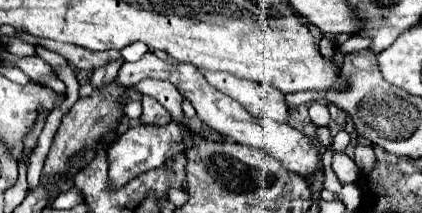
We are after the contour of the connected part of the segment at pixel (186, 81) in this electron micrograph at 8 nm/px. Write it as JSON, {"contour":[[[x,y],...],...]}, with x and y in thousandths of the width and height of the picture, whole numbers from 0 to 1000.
{"contour":[[[351,244],[327,291],[294,291],[284,338],[280,338],[280,394],[294,404],[294,413],[318,413],[327,385],[336,385],[346,366],[408,385],[422,413],[422,432],[455,479],[455,498],[469,526],[469,554],[483,582],[493,582],[502,610],[531,629],[540,657],[583,676],[592,695],[621,695],[645,742],[654,742],[673,789],[682,789],[692,808],[706,808],[716,826],[720,817],[744,817],[749,798],[763,798],[763,761],[749,732],[749,685],[735,667],[730,638],[720,638],[701,601],[687,601],[682,582],[659,582],[659,573],[645,573],[645,563],[607,563],[559,469],[550,469],[545,451],[536,451],[536,441],[517,432],[512,413],[502,413],[464,310],[455,310],[455,300],[403,300],[393,282],[370,272],[360,244]]]}

